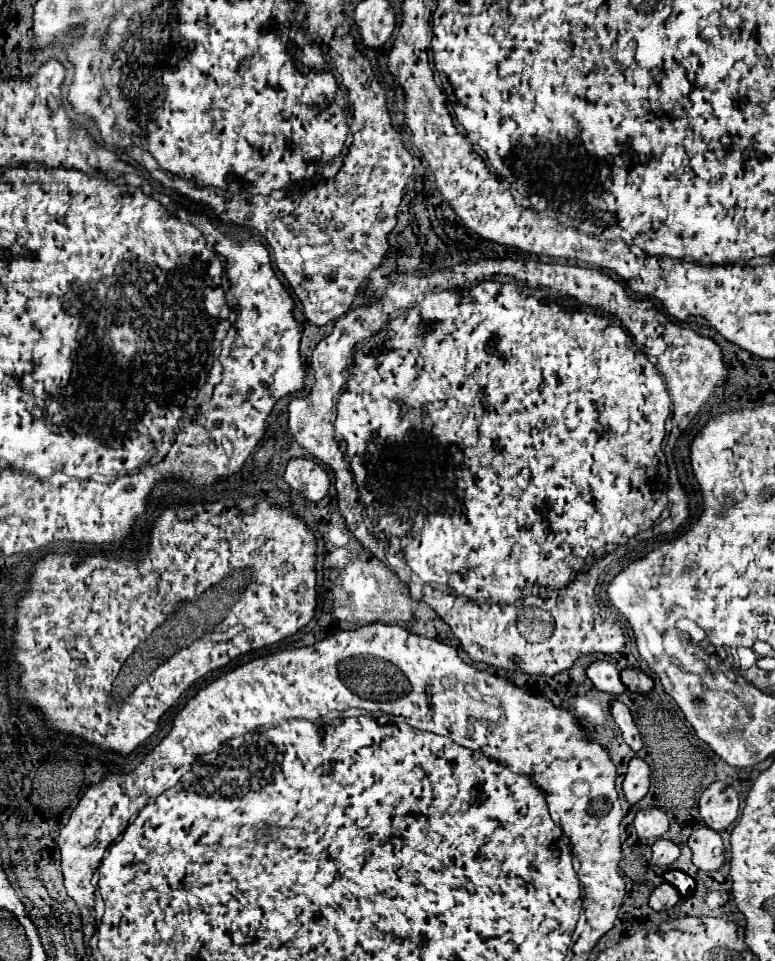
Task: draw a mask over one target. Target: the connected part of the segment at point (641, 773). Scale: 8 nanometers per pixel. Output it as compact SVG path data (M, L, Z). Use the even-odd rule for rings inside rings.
M635 757L631 759L623 779L625 799L629 801L629 805L635 805L647 795L647 791L649 791L649 765L643 759Z

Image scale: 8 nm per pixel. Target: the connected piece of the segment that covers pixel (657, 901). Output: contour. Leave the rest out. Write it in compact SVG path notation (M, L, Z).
M663 883L659 887L655 887L655 891L649 897L649 905L653 911L667 911L673 909L679 903L681 895L677 893L677 889L669 883Z

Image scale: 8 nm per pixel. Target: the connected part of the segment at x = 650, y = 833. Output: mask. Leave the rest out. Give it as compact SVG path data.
M649 807L649 809L643 809L643 811L637 813L633 825L637 829L637 837L639 839L655 841L655 839L661 839L667 833L669 819L661 809Z

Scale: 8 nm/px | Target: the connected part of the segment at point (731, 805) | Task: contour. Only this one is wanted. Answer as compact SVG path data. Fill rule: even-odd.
M711 783L699 799L699 811L705 825L717 833L727 829L739 813L739 795L725 783Z

